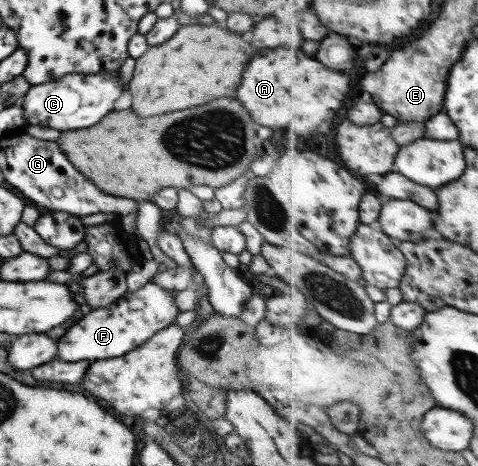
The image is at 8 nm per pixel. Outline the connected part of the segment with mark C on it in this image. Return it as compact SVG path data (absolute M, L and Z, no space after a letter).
M103 71L93 75L71 73L47 83L29 86L19 107L23 111L25 126L39 125L59 132L83 129L95 125L105 113L109 113L115 99L121 97L121 81L116 73Z

